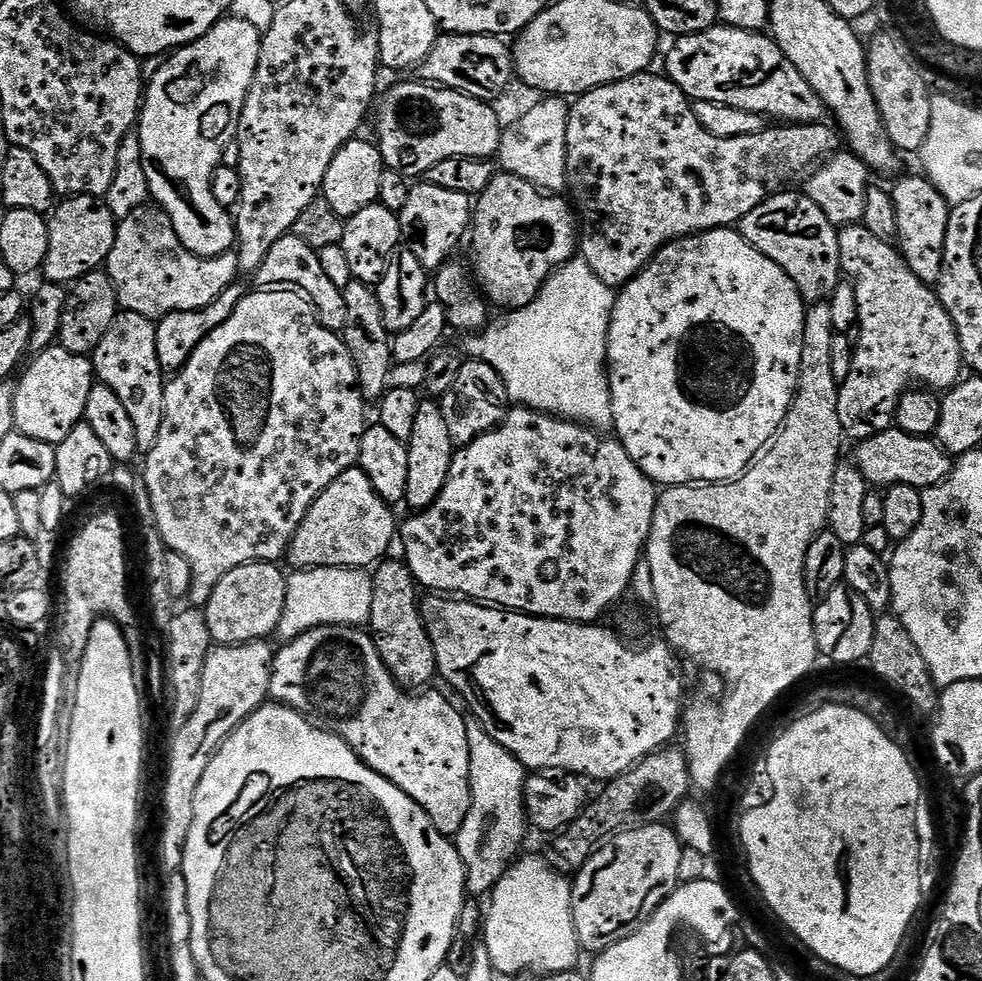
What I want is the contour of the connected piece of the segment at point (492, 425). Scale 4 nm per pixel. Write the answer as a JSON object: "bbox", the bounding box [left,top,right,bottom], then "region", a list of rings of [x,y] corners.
{"bbox":[438,358,510,446],"region":[[[471,358],[465,359],[454,386],[450,386],[450,390],[439,397],[438,403],[442,418],[446,418],[446,426],[450,429],[452,443],[456,446],[469,444],[482,434],[493,432],[510,411],[508,391],[500,375],[486,362]]]}

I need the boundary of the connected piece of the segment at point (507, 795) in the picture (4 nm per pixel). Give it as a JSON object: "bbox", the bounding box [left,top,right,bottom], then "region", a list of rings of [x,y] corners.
{"bbox":[454,720,530,897],"region":[[[468,720],[470,742],[470,810],[466,822],[454,837],[464,863],[471,895],[487,897],[500,883],[510,865],[521,855],[524,835],[530,832],[528,810],[524,806],[526,769],[506,746],[490,736],[479,720]]]}

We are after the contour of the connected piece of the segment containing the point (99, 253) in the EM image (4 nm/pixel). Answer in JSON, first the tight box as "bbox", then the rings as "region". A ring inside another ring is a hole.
{"bbox":[42,196,116,286],"region":[[[69,196],[61,199],[47,217],[49,250],[42,267],[43,279],[50,284],[71,286],[86,274],[97,271],[107,261],[116,237],[116,216],[103,199]]]}

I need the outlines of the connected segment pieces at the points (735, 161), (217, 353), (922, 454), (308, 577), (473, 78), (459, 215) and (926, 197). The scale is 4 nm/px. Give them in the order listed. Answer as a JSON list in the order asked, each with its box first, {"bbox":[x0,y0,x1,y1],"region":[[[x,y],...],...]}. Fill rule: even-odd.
[{"bbox":[566,71,842,290],"region":[[[651,71],[642,72],[639,76],[631,76],[613,84],[603,84],[601,88],[590,90],[571,105],[568,114],[568,129],[566,130],[566,142],[568,143],[567,187],[572,188],[573,197],[571,196],[571,199],[574,201],[575,211],[578,213],[578,252],[590,266],[590,270],[594,270],[594,274],[598,274],[598,278],[602,278],[605,286],[613,290],[619,290],[630,283],[654,259],[656,253],[665,244],[674,240],[682,240],[686,236],[695,236],[698,232],[708,232],[711,228],[739,225],[741,218],[750,214],[750,210],[754,210],[754,206],[758,206],[762,201],[768,199],[770,194],[787,189],[791,185],[788,184],[791,180],[798,179],[797,181],[799,181],[809,169],[819,165],[825,158],[834,152],[841,151],[842,148],[841,133],[835,127],[832,127],[833,129],[827,128],[827,123],[824,122],[818,124],[792,122],[787,126],[772,126],[776,128],[768,128],[765,132],[764,129],[758,130],[749,136],[718,138],[700,125],[694,111],[693,101],[681,93],[679,86],[673,80],[668,79],[664,74],[652,75]]]},{"bbox":[142,290,369,605],"region":[[[258,290],[249,291],[238,302],[229,320],[214,329],[194,349],[183,368],[165,383],[162,430],[158,430],[154,446],[146,453],[145,460],[148,461],[145,462],[142,471],[162,539],[171,551],[182,554],[182,558],[186,558],[186,562],[190,562],[192,567],[190,600],[193,605],[207,604],[210,594],[214,594],[214,586],[218,586],[218,582],[222,582],[222,578],[226,578],[230,570],[247,564],[276,562],[279,561],[279,556],[281,559],[287,553],[288,544],[302,526],[313,502],[328,489],[334,478],[357,467],[360,443],[369,423],[364,407],[366,401],[363,392],[360,391],[358,374],[350,350],[337,333],[321,326],[316,309],[298,294],[286,293],[284,304],[280,304],[276,298],[264,298]]]},{"bbox":[854,426,954,490],"region":[[[895,426],[859,441],[855,445],[854,463],[860,473],[868,479],[869,485],[880,490],[887,490],[895,484],[914,486],[921,490],[932,488],[942,483],[954,467],[954,457],[935,439],[927,436],[911,436]],[[877,484],[877,485],[876,485]]]},{"bbox":[278,568,374,641],"region":[[[305,568],[293,571],[291,575],[287,577],[286,606],[278,629],[281,641],[296,640],[303,632],[331,624],[364,626],[369,623],[374,590],[372,576],[367,571],[358,568]]]},{"bbox":[419,34,516,102],"region":[[[444,34],[441,40],[428,49],[428,55],[420,61],[419,79],[442,88],[466,94],[475,100],[491,102],[514,81],[516,62],[514,52],[498,36],[475,36],[474,34]]]},{"bbox":[398,182,474,270],"region":[[[416,182],[409,187],[406,206],[398,215],[403,247],[412,252],[424,268],[435,270],[449,263],[455,257],[452,255],[456,247],[463,240],[465,243],[474,219],[474,200],[458,194],[458,190],[442,190],[442,186]]]},{"bbox":[890,174,949,286],"region":[[[923,174],[902,177],[896,185],[891,185],[890,191],[894,214],[898,216],[898,251],[921,282],[929,286],[935,285],[942,270],[949,202],[942,198],[939,190]]]}]

